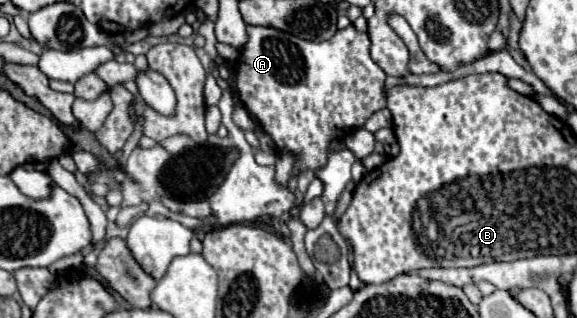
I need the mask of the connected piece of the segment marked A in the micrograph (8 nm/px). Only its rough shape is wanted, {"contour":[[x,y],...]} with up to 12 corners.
{"contour":[[247,25],[237,97],[291,177],[385,107],[353,25]]}

